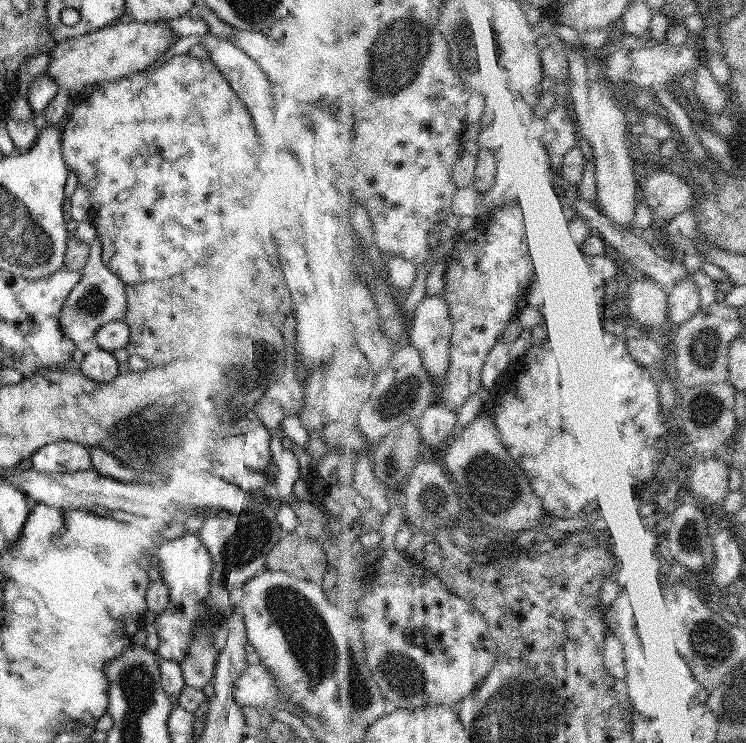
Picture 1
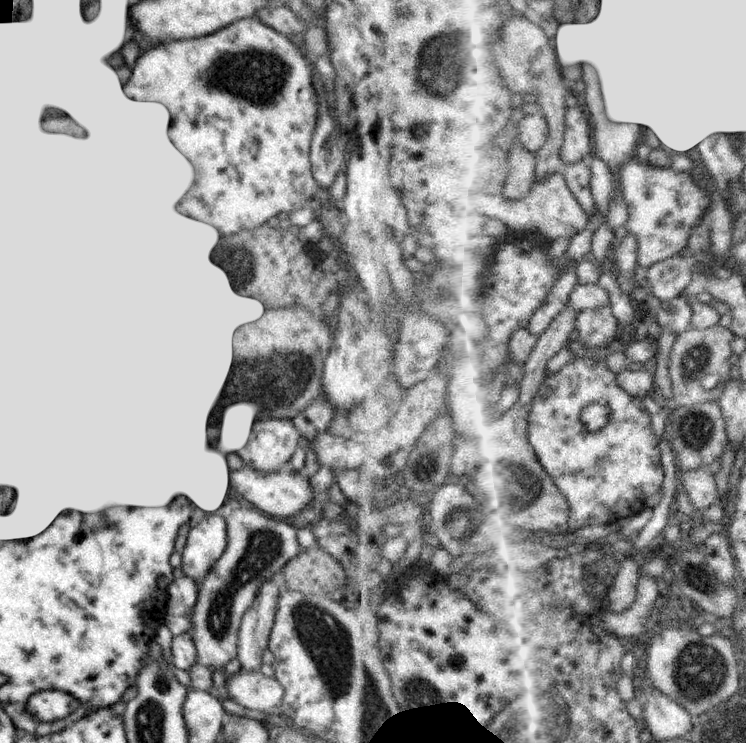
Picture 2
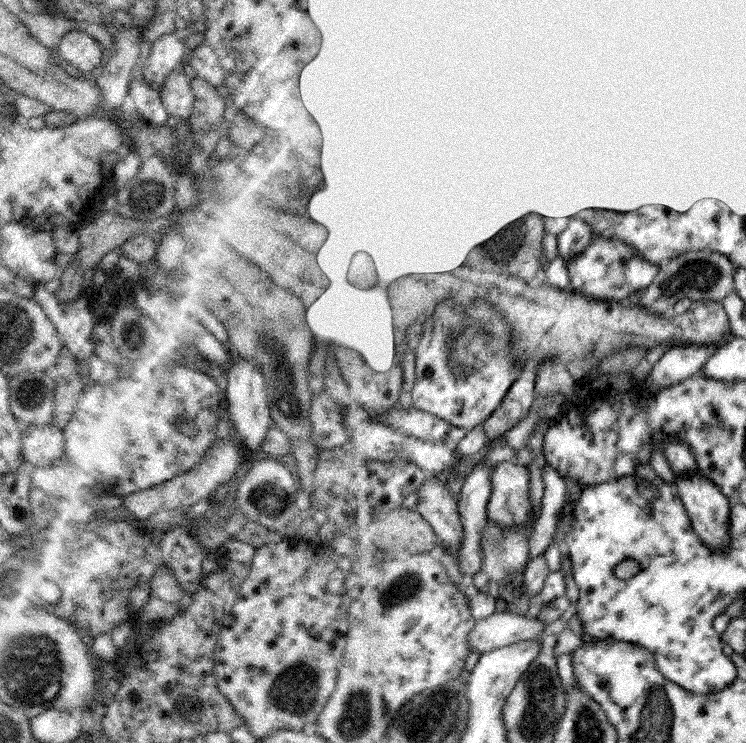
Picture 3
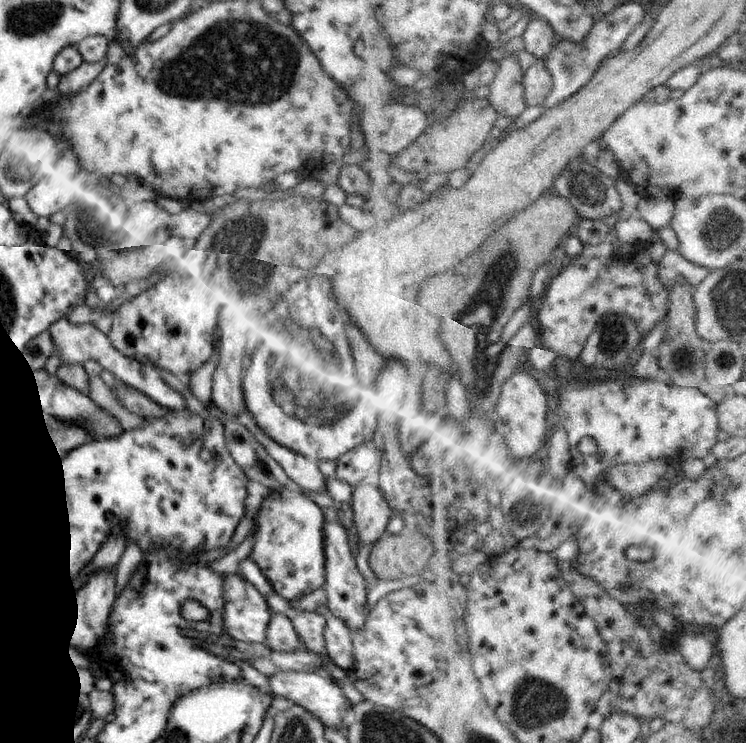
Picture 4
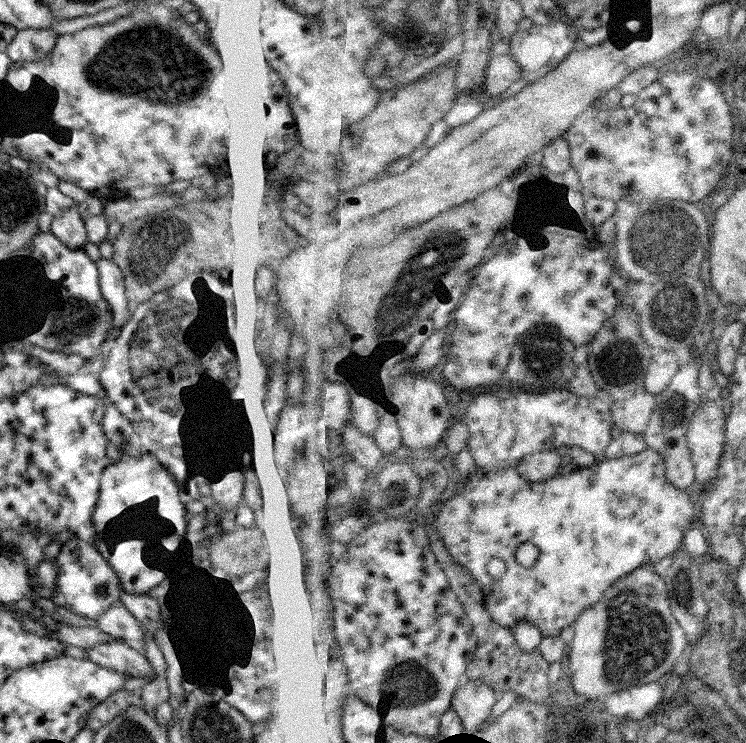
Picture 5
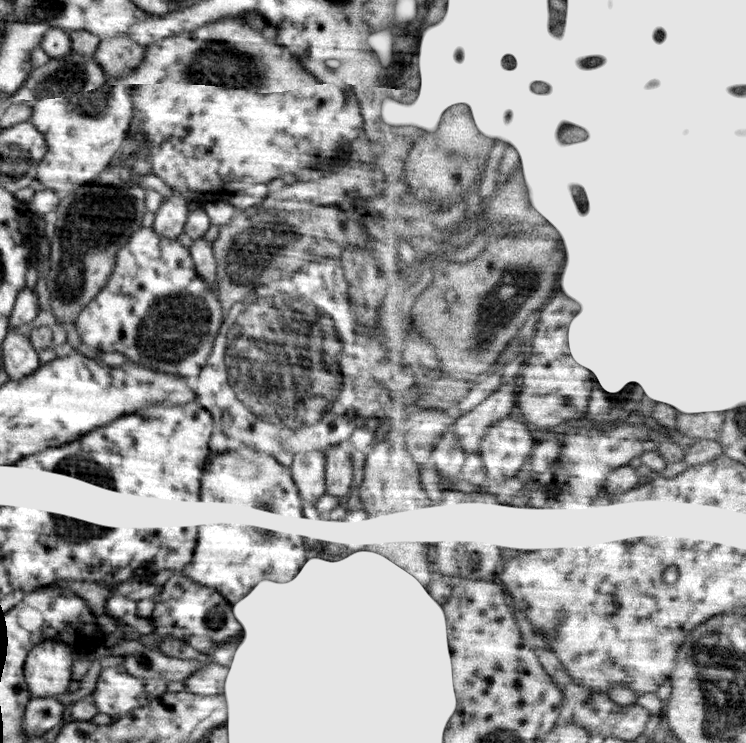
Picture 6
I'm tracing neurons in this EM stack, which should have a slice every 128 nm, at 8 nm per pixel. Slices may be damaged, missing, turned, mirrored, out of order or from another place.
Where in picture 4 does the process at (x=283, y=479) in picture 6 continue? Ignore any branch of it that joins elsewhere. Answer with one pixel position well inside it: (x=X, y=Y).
(x=289, y=550)

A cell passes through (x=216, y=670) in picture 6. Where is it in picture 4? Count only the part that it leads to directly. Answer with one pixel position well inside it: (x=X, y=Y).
(x=319, y=694)

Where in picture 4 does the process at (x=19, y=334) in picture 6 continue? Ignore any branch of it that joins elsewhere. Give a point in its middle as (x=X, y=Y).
(x=54, y=399)

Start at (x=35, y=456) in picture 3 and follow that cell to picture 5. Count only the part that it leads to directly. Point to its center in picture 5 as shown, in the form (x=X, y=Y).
(x=635, y=415)

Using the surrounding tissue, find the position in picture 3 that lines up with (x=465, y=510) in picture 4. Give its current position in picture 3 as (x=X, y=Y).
(x=335, y=497)

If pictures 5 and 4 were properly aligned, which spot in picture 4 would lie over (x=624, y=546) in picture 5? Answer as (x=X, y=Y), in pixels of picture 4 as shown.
(x=741, y=544)

